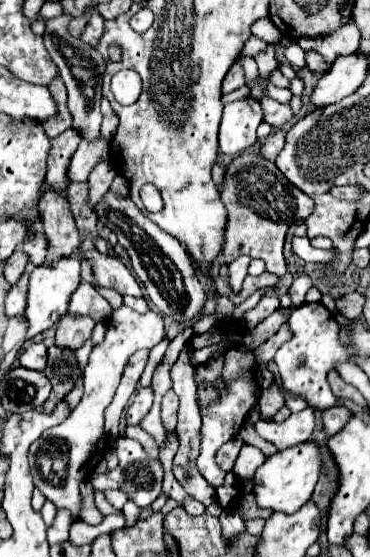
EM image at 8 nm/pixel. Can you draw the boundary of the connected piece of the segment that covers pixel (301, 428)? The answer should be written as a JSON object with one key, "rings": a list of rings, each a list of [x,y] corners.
{"rings":[[[306,407],[300,413],[292,413],[284,423],[258,421],[254,427],[260,437],[274,443],[278,449],[286,449],[310,439],[314,429],[314,409]]]}

